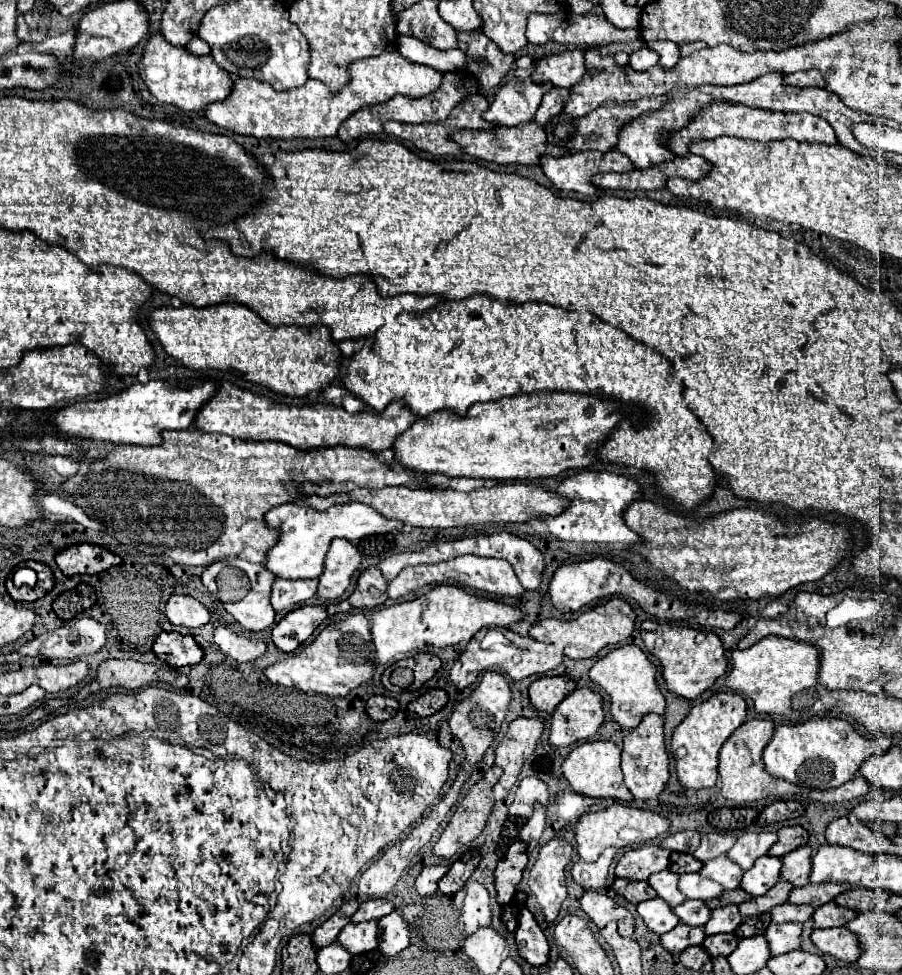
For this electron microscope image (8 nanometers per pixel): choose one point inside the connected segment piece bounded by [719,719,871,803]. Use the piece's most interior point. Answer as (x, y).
(744, 778)

